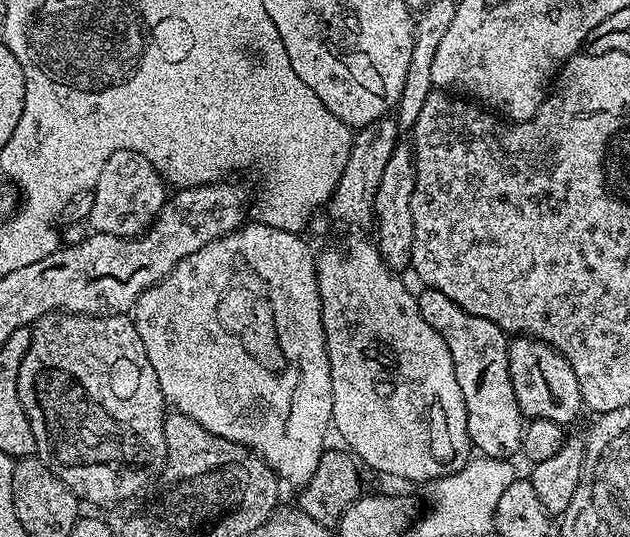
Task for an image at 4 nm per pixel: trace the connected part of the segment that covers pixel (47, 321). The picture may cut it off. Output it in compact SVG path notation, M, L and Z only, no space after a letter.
M49 312L39 317L31 327L31 346L23 358L23 366L19 366L19 402L23 402L27 422L31 422L31 434L35 434L37 459L42 460L75 493L78 501L85 503L86 500L89 504L117 504L120 500L131 499L167 468L167 401L159 386L159 378L155 378L155 366L151 366L151 358L147 358L147 350L143 350L143 338L139 338L137 325L125 314L78 316L76 312Z

